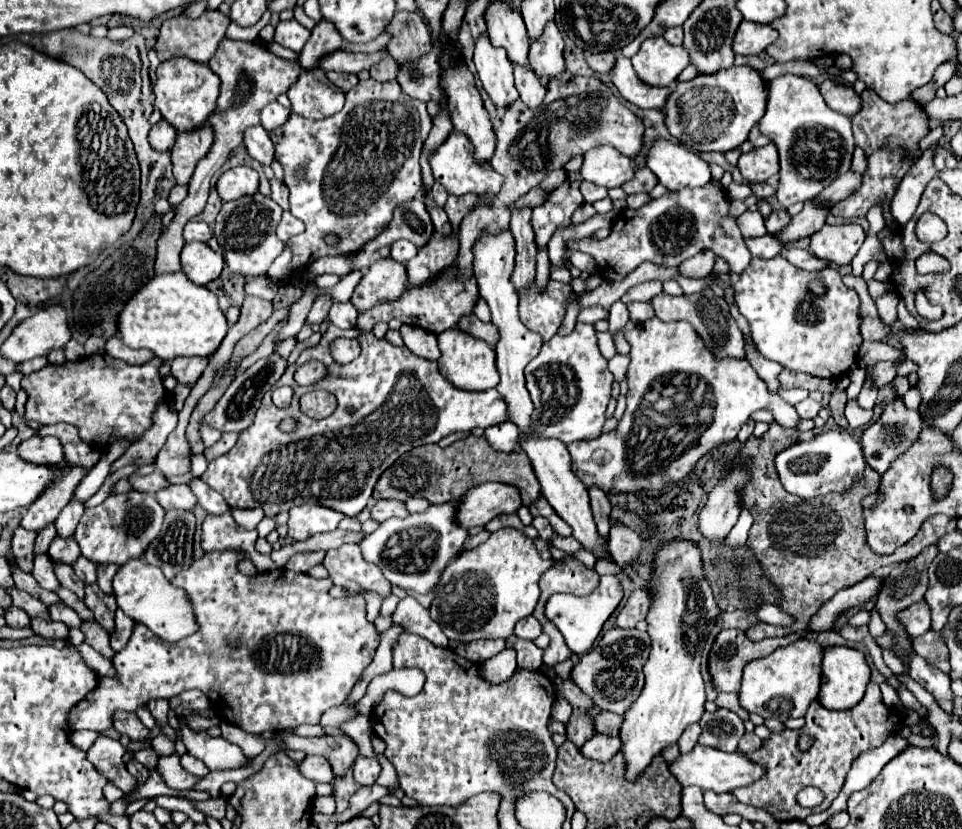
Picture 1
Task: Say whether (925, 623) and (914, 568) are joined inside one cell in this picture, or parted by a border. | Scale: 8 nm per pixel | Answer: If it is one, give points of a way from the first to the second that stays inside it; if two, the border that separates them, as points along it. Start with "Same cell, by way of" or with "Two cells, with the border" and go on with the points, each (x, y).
Two cells, with the border (911, 637), (903, 629), (902, 624), (898, 622), (897, 616), (900, 612), (907, 610), (907, 607), (925, 598)

